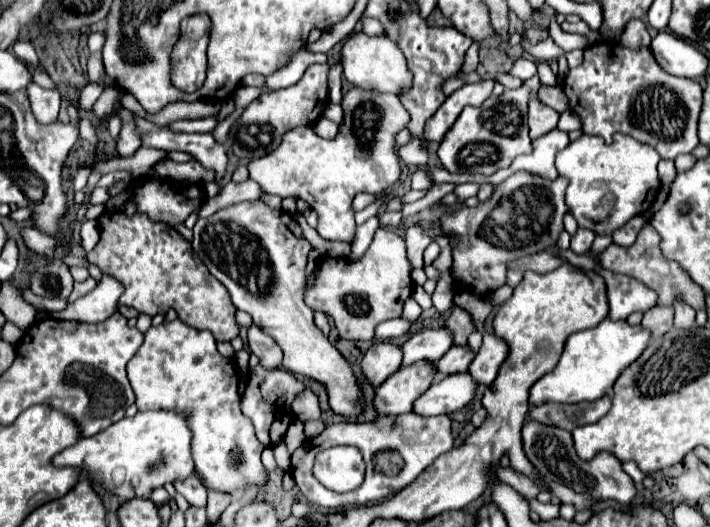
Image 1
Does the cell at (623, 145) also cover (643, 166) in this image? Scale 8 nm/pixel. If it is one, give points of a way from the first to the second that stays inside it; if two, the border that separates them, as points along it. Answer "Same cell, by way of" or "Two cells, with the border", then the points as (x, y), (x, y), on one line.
Same cell, by way of (629, 160)

